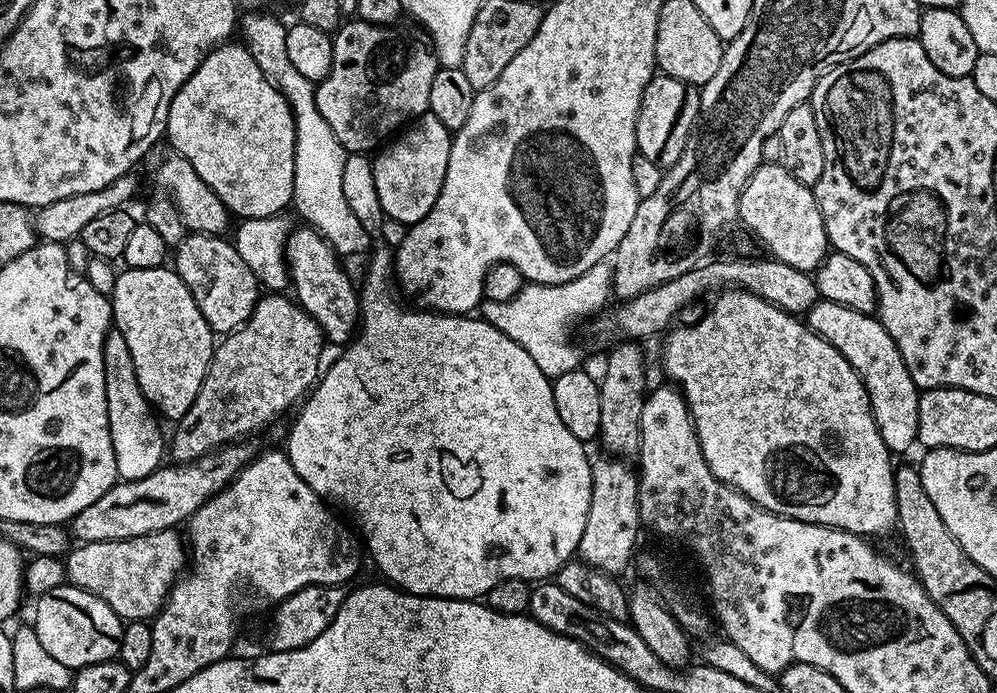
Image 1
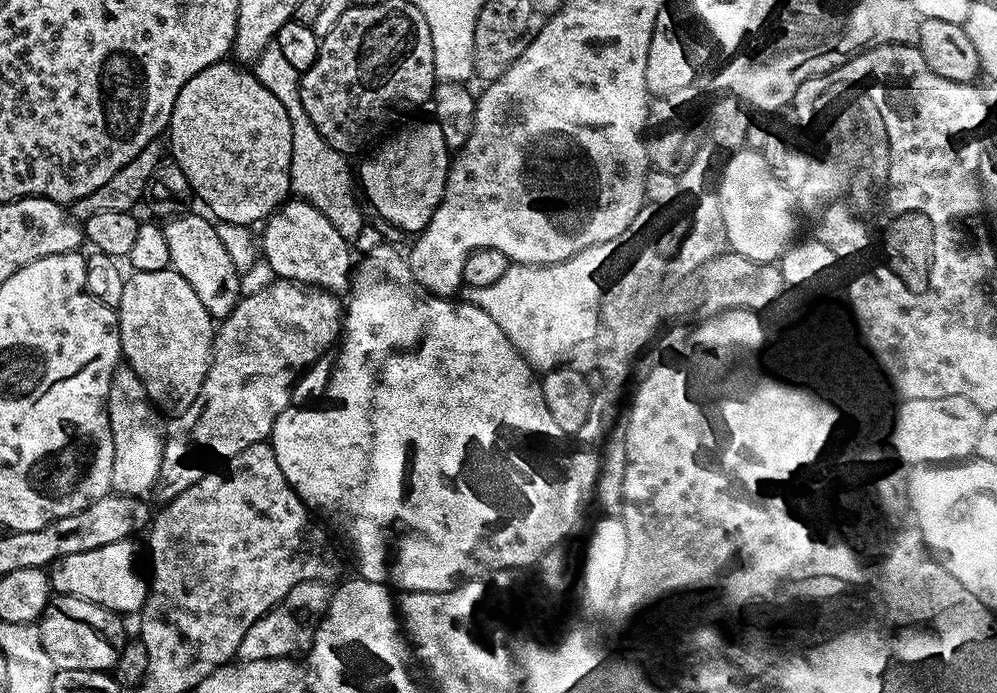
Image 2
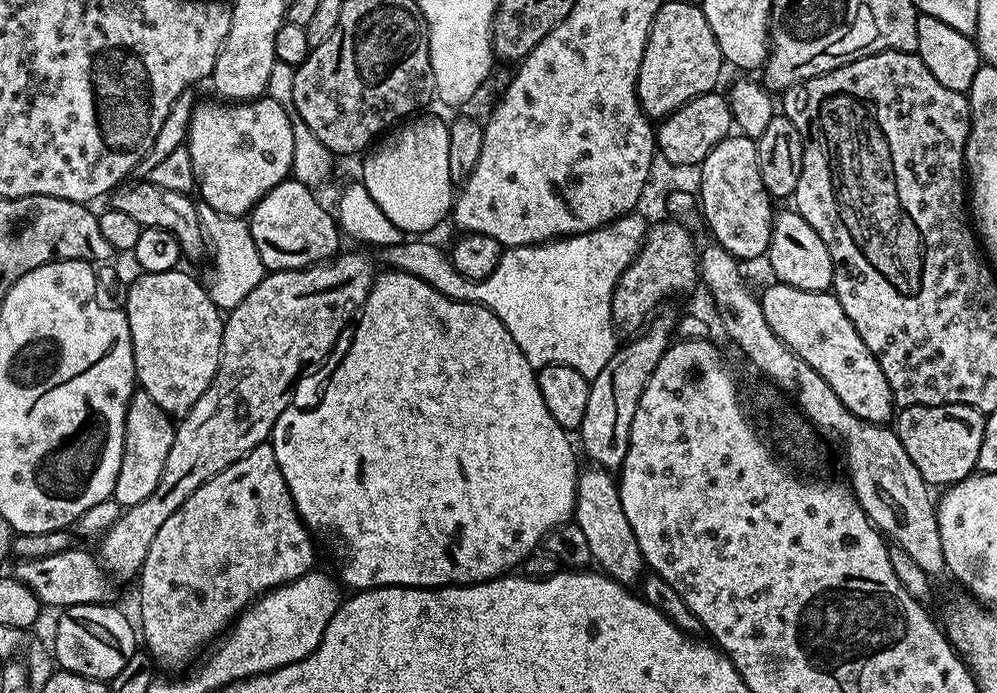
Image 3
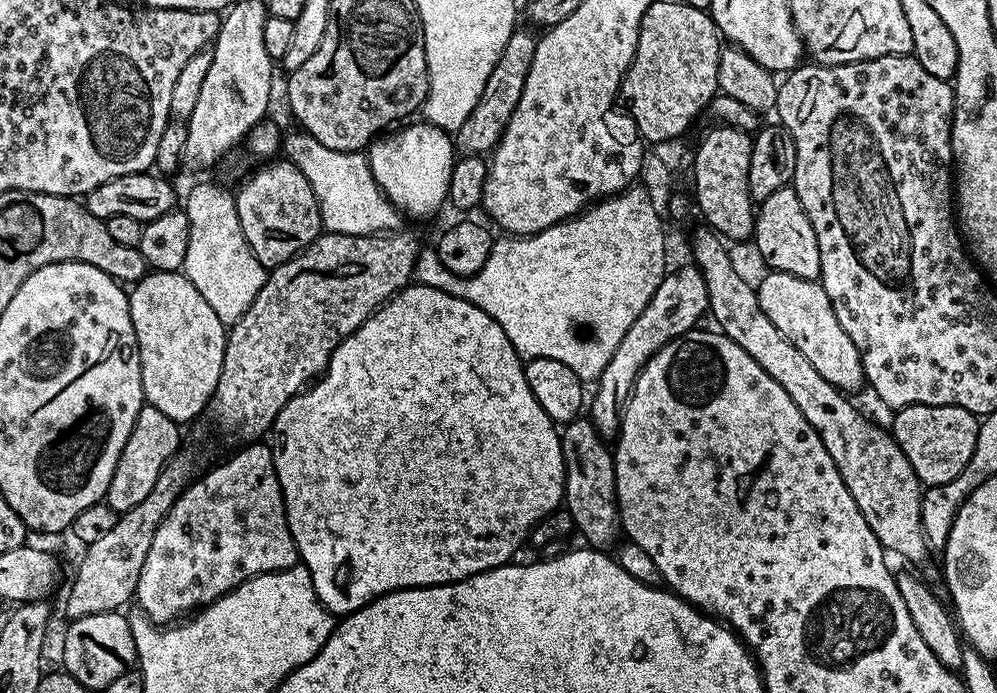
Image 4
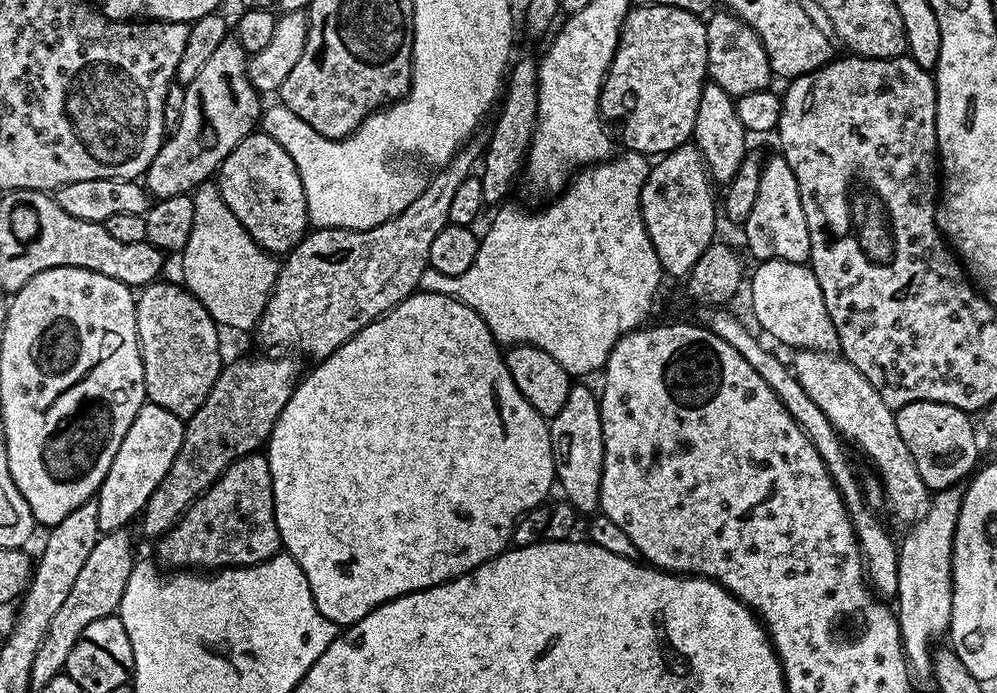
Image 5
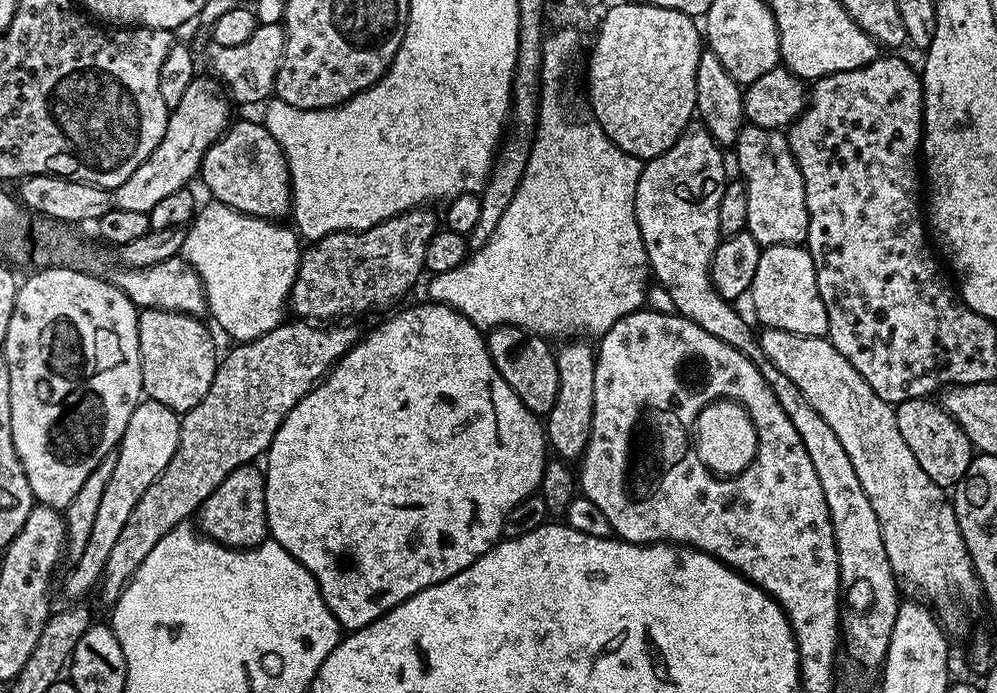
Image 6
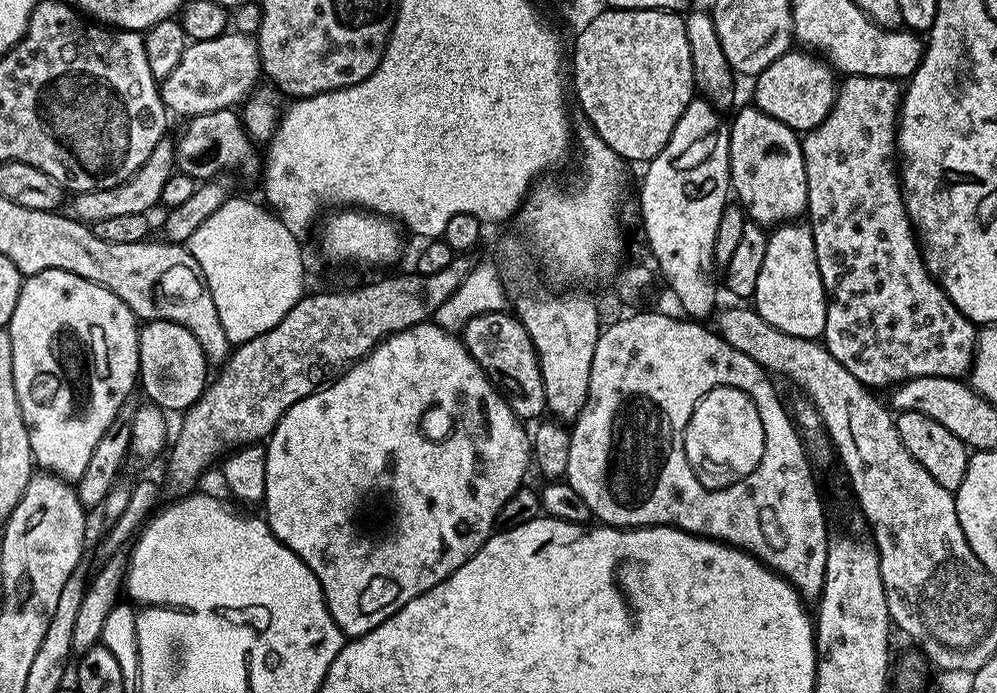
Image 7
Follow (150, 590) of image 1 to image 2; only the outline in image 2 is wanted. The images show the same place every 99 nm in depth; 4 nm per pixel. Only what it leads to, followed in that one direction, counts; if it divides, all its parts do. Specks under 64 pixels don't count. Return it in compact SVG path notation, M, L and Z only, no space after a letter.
M131 539L110 542L106 546L98 546L98 550L82 550L82 554L66 554L66 558L57 560L50 568L53 593L61 596L77 596L86 602L94 602L111 612L125 614L124 612L139 613L144 607L150 587L149 577L140 569L140 552L132 545Z

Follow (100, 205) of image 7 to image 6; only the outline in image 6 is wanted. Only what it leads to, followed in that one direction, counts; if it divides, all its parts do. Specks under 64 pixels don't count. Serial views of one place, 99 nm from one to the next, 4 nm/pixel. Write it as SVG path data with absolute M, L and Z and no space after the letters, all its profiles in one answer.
M200 78L187 86L177 108L169 111L166 130L150 158L146 158L146 162L142 162L142 166L138 166L138 170L134 170L130 178L126 178L126 182L115 188L115 207L148 213L151 208L158 206L158 202L162 202L162 198L174 194L174 190L189 187L193 183L191 180L197 179L206 150L219 136L223 136L225 128L230 123L229 97L223 92L224 97L216 89L217 81L212 80Z

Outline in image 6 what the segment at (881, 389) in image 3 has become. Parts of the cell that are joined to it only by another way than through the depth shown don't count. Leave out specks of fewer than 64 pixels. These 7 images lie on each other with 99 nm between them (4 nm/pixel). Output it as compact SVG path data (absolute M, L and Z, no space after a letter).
M770 244L761 251L758 271L750 289L750 301L756 316L764 328L790 330L803 336L828 334L826 306L818 294L818 282L814 270L814 258L807 247L799 244Z

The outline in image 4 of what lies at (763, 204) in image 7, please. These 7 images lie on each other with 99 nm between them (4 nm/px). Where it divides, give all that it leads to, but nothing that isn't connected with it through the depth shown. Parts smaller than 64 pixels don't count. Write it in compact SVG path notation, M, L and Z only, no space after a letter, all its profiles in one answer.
M789 186L782 190L774 190L770 198L759 201L754 215L756 218L754 243L769 269L773 272L785 272L798 278L819 281L818 238L814 238L814 226L810 226L810 218L806 218L798 202L796 189Z

